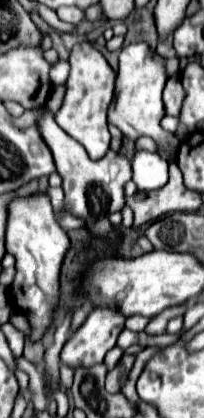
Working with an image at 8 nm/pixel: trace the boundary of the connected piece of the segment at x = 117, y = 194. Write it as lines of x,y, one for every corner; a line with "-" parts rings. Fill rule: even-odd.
41,114
37,118
39,134
43,136
45,144
51,150
51,156
55,160
55,168
59,176
63,178
62,189
65,194
67,210
71,210
73,216
83,216
87,220
89,230
101,238
115,238
115,228
109,224
109,214
121,212
125,206
125,184
131,180
131,162
121,152
107,152
101,160
91,160
85,152
85,148
67,136
55,122
53,114
-
115,202
115,204
113,204
-
105,204
111,204
111,208
105,208

